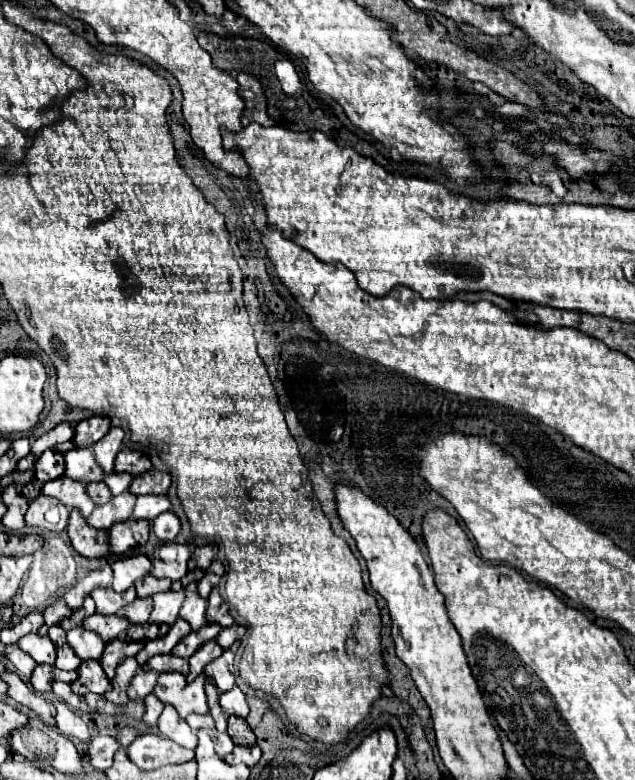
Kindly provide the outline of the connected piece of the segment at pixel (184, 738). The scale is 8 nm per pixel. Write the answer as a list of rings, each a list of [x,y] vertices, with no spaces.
[[[170,705],[164,707],[164,711],[158,719],[158,731],[162,737],[172,739],[174,743],[178,743],[186,749],[196,749],[196,745],[198,745],[196,733],[188,727],[188,723],[184,719],[178,717],[174,707],[170,707]]]

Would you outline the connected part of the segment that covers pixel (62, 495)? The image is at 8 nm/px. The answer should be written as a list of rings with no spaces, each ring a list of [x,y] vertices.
[[[64,475],[58,477],[52,483],[46,483],[42,487],[42,493],[46,497],[54,497],[60,503],[64,503],[66,507],[76,507],[84,519],[88,519],[88,515],[92,513],[92,509],[96,507],[94,503],[90,503],[90,497],[86,495],[86,485],[84,483],[74,483],[72,479],[66,479]]]

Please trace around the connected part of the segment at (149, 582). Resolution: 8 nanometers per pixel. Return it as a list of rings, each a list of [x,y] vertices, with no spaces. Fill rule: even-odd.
[[[148,575],[140,583],[136,583],[136,593],[138,593],[138,597],[152,597],[156,593],[170,591],[170,585],[172,585],[170,579],[154,579],[152,575]]]

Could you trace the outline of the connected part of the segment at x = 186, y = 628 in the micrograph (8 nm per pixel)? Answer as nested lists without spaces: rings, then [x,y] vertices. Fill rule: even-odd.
[[[178,619],[178,623],[174,623],[174,627],[170,627],[170,631],[164,637],[152,639],[150,643],[144,645],[144,649],[136,655],[138,665],[144,665],[150,657],[168,655],[188,633],[190,633],[190,625],[184,619]]]

